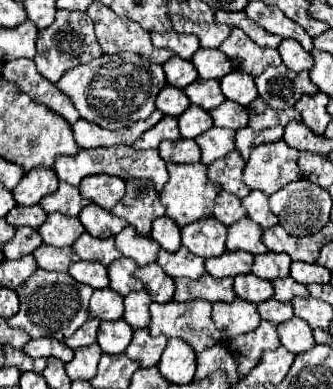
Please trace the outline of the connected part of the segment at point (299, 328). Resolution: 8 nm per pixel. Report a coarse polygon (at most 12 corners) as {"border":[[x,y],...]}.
{"border":[[301,318],[277,326],[281,344],[293,352],[315,346],[313,330]]}

